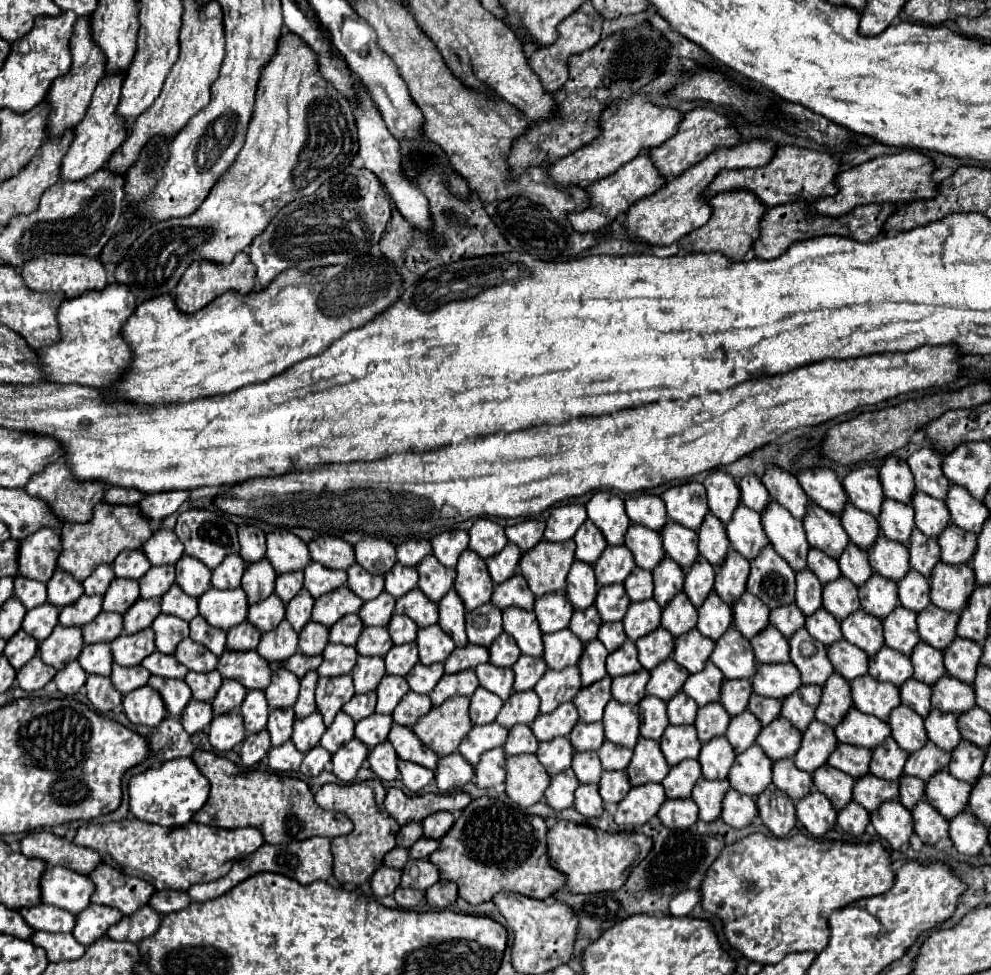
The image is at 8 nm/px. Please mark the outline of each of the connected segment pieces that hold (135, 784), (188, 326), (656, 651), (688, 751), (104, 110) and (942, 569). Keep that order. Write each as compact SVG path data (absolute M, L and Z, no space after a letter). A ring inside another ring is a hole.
M181 757L165 761L165 765L157 769L147 769L145 773L135 775L129 781L127 791L129 791L129 811L133 813L133 817L163 827L179 827L189 823L193 813L205 805L209 795L209 783L189 757Z
M373 257L369 261L351 261L345 265L329 265L325 269L311 269L309 273L301 273L299 269L287 269L285 273L279 273L273 279L273 285L259 289L259 291L251 291L247 295L241 295L237 291L227 291L223 295L219 295L215 301L211 301L209 305L205 305L201 311L197 313L181 313L177 309L177 305L173 305L173 297L169 293L165 293L163 297L153 297L153 299L145 299L135 313L127 319L125 327L123 327L123 337L125 341L129 341L131 349L133 349L133 363L131 369L123 375L123 379L111 387L117 397L125 397L127 401L137 401L137 403L147 403L147 405L155 405L155 403L183 403L183 401L193 401L193 399L201 399L201 397L213 397L213 395L223 395L223 393L233 393L245 385L251 383L263 383L269 381L277 375L281 375L283 371L287 371L291 365L295 365L301 359L313 357L323 353L335 339L339 339L341 335L345 335L351 329L363 327L365 323L369 323L375 315L383 313L385 307L391 307L399 297L401 297L401 289L403 289L403 275L399 273L399 267L389 261L387 257Z
M657 627L653 633L649 633L647 637L641 637L637 641L637 649L639 649L641 665L647 671L651 671L659 663L663 663L667 657L673 655L675 639L673 639L673 635L669 631L665 631L663 627Z
M669 725L661 737L661 751L669 765L679 765L685 759L699 759L701 743L693 725Z
M107 75L99 81L99 85L93 93L91 105L87 109L87 115L73 129L75 139L69 145L69 151L65 153L65 157L61 161L61 171L59 171L61 181L77 181L77 179L83 179L83 177L91 175L93 171L105 167L105 163L113 155L113 151L125 141L127 129L125 129L121 117L117 117L117 113L115 113L115 107L117 107L117 101L121 95L121 83L123 83L123 75Z
M937 563L931 575L931 603L939 609L961 613L969 593L973 593L975 577L969 565Z

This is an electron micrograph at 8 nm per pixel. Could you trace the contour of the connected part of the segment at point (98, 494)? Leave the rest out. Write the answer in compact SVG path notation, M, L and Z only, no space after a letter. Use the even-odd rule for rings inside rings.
M57 461L53 465L47 465L41 473L37 473L37 477L33 477L27 485L25 491L31 497L43 499L49 509L55 513L55 517L59 517L65 523L87 523L93 515L93 507L103 499L103 491L105 485L97 483L97 481L79 481L75 479L75 475L69 471L69 467L63 461Z

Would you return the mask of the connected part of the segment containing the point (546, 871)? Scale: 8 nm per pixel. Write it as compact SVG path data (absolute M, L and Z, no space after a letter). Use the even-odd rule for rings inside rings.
M479 797L461 811L461 817L455 819L449 833L441 837L439 847L429 855L429 861L437 865L439 879L457 883L459 897L473 905L489 901L499 891L511 891L533 899L547 899L565 885L565 877L563 873L559 873L549 865L545 835L547 835L547 825L541 817L529 815L525 809L517 809L515 805L505 805L503 801L497 799Z

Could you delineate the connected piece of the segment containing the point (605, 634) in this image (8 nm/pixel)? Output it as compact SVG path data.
M603 623L599 629L599 641L607 647L609 653L617 651L627 641L623 623Z

